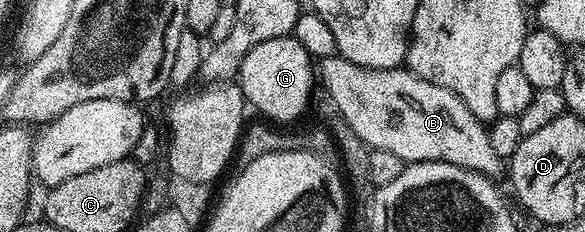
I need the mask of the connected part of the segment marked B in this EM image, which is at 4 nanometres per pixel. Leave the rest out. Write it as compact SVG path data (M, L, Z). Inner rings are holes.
M337 54L319 61L318 84L328 91L333 106L340 111L339 119L347 123L349 130L361 143L372 150L390 151L405 162L441 160L469 168L471 172L480 172L483 176L496 178L499 177L499 172L501 175L502 159L494 152L485 121L474 118L474 114L470 114L466 102L462 102L458 94L434 82L418 78L407 67L363 68Z

